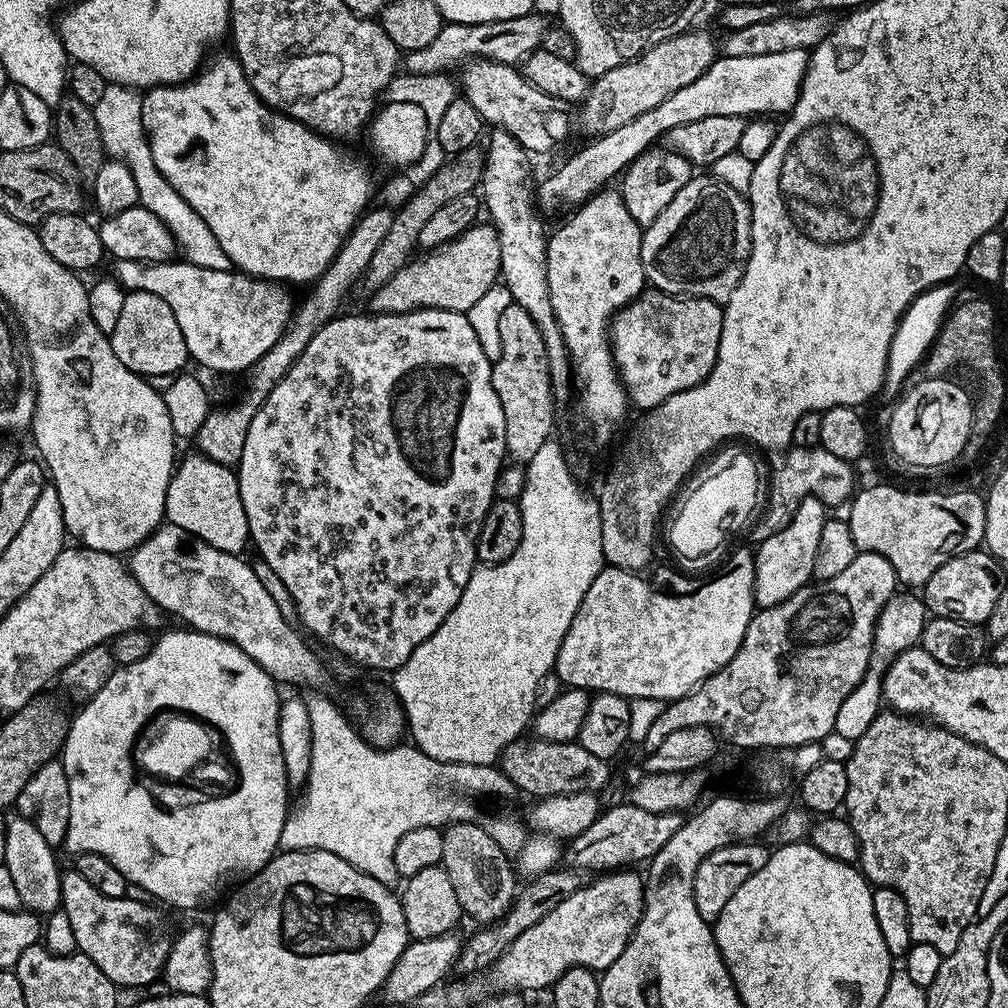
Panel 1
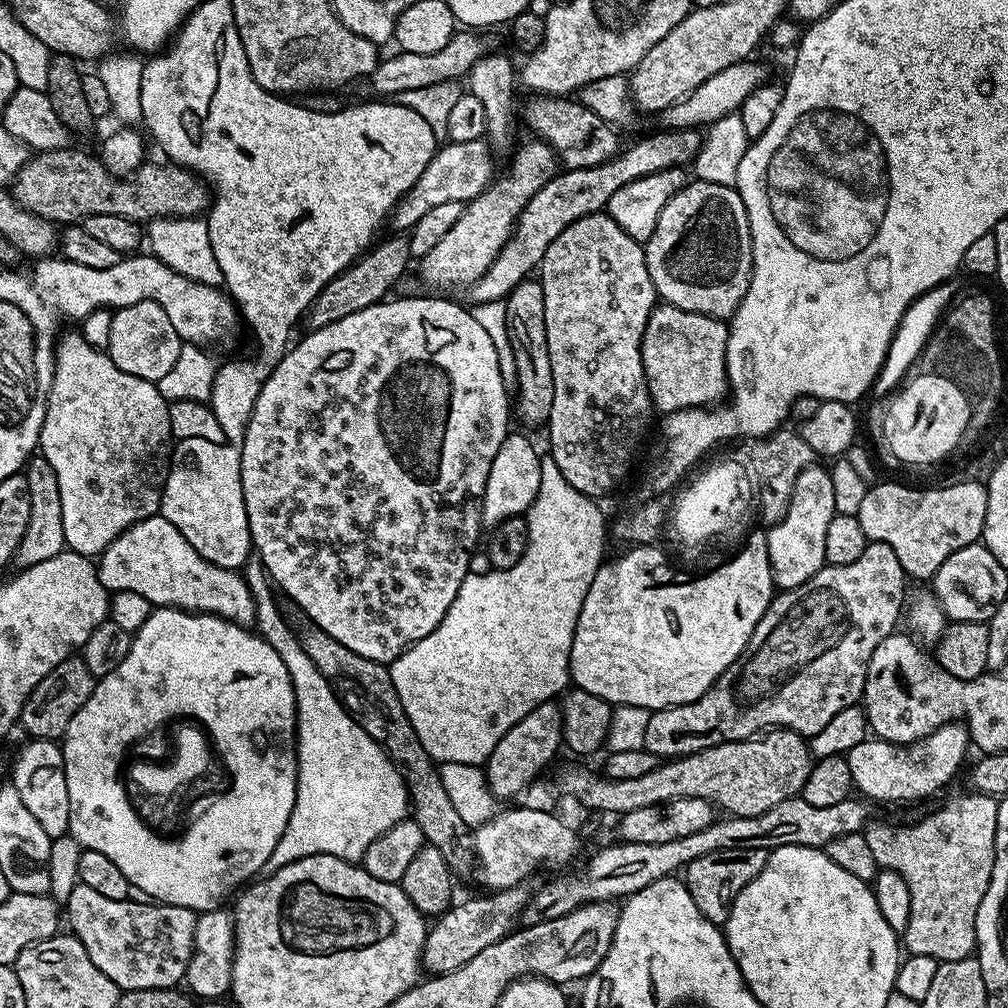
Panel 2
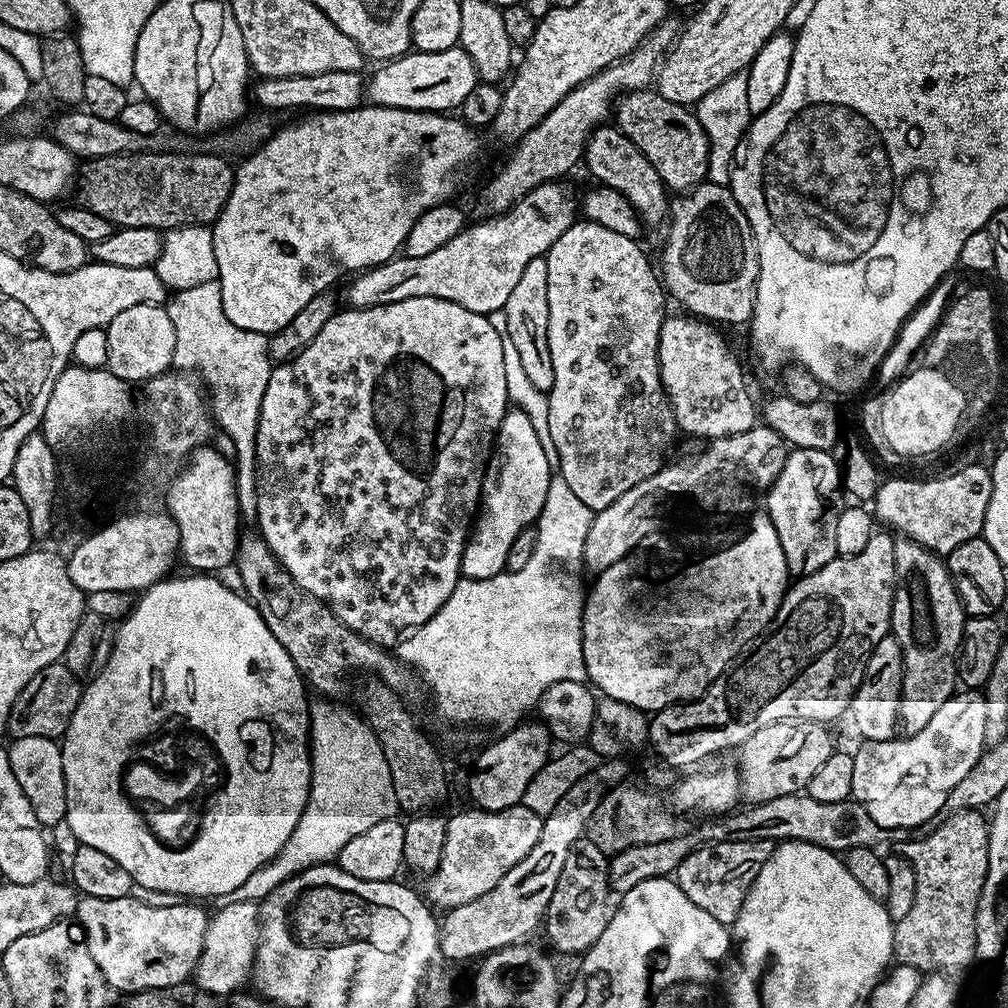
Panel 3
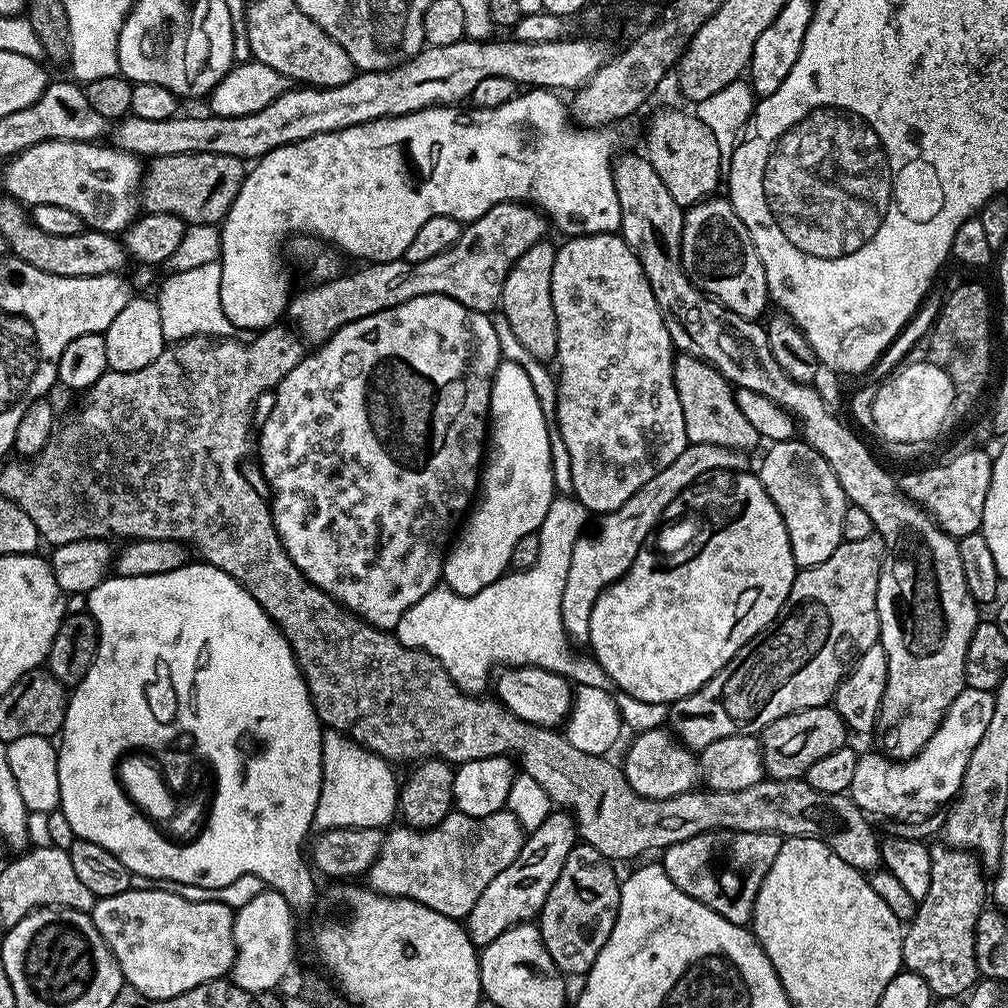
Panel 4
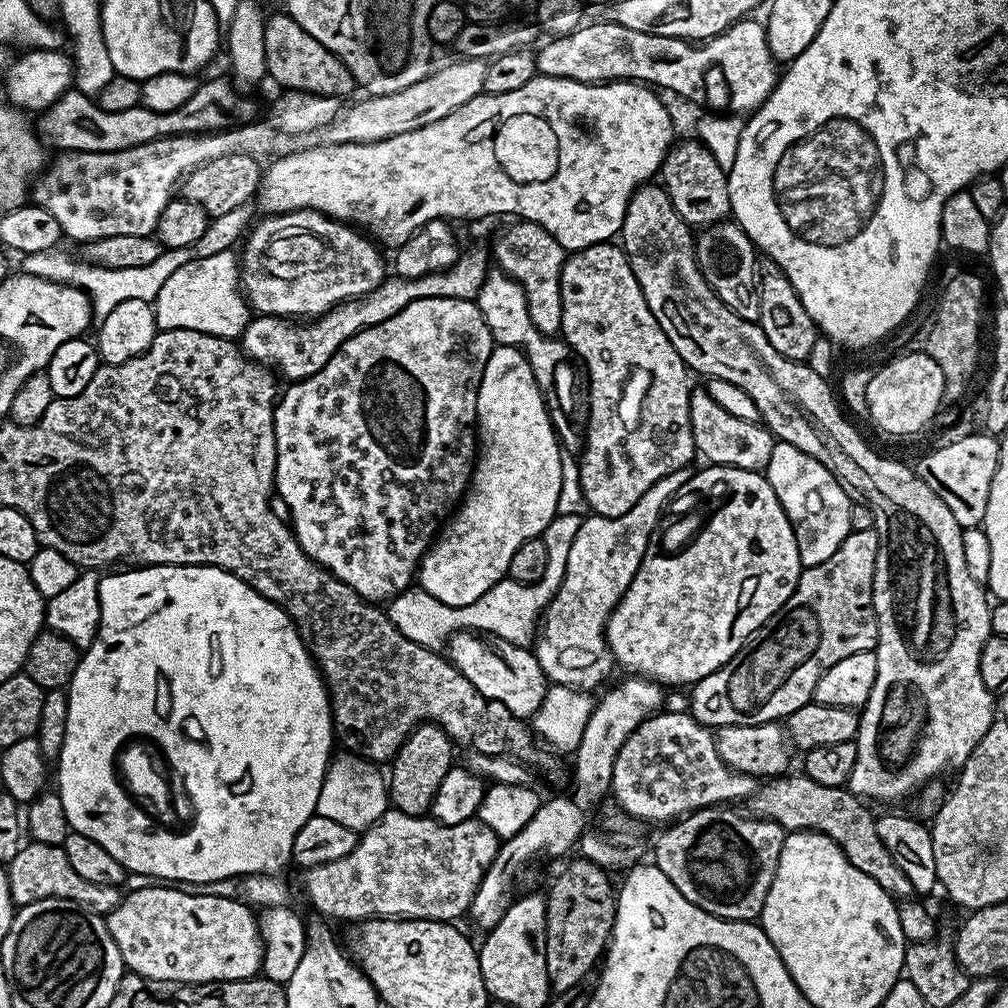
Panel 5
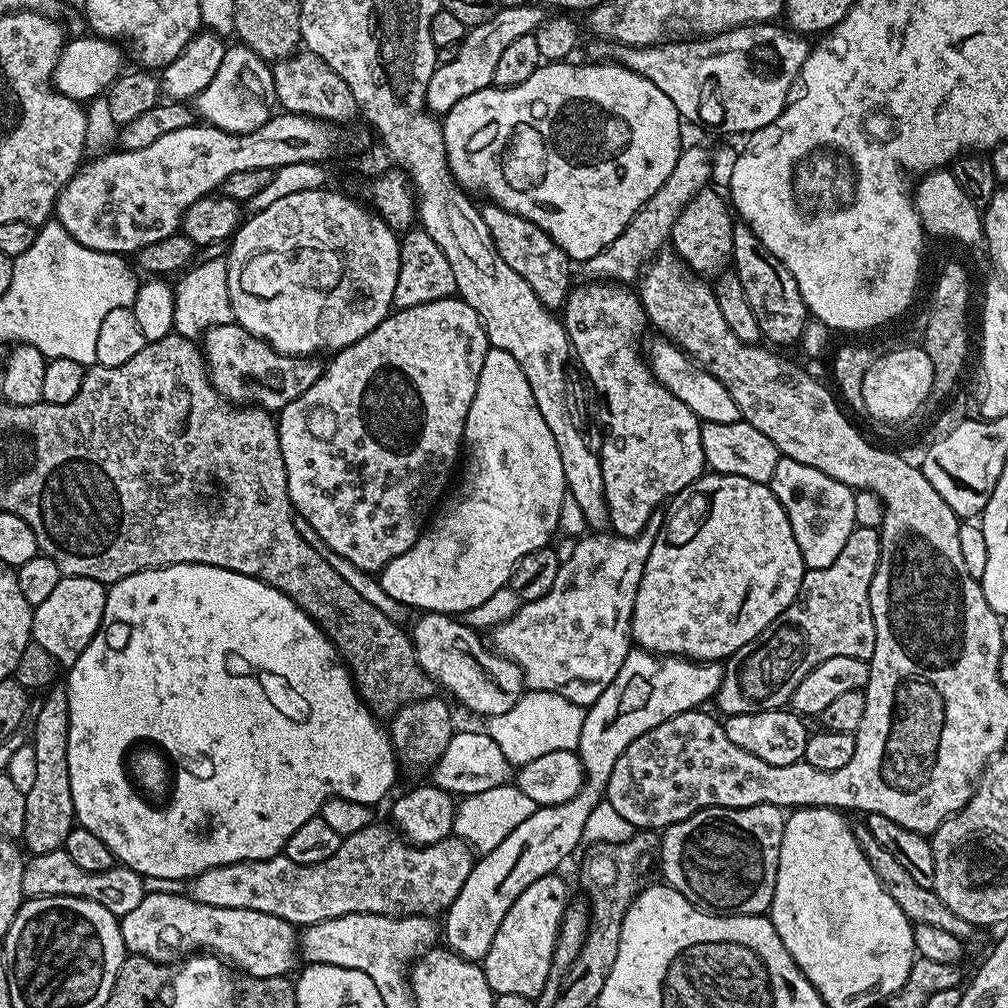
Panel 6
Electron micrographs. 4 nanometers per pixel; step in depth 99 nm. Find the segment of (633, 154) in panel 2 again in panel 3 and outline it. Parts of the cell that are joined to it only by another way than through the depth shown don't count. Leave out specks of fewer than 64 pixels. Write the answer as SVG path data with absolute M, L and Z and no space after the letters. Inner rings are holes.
M553 182L553 183L550 183L550 184L539 184L539 186L537 186L534 190L530 190L530 194L526 194L514 206L510 206L506 211L504 211L502 213L489 215L487 218L484 218L484 219L488 219L488 220L482 221L481 224L469 223L467 225L467 227L465 227L463 232L460 232L454 238L450 238L450 242L446 242L446 246L441 246L440 249L434 250L433 252L431 252L431 254L426 254L425 256L423 256L423 258L410 258L409 256L405 256L403 254L400 254L400 255L397 255L395 258L386 261L385 264L377 264L375 268L370 268L370 269L367 269L367 270L359 273L359 275L357 275L355 277L355 279L353 279L353 280L356 280L356 281L354 281L353 284L350 285L349 288L348 288L348 301L347 301L347 303L349 305L351 305L351 307L353 307L353 308L373 308L374 306L386 306L387 304L393 304L394 302L402 302L406 298L442 298L446 302L454 302L458 306L462 306L466 310L470 310L471 312L477 312L478 314L482 314L483 316L487 316L489 312L498 311L500 309L503 309L506 306L506 298L510 298L510 294L511 294L511 292L513 292L514 286L516 285L516 283L518 283L520 281L520 279L522 279L522 273L525 272L526 266L528 265L528 263L529 262L534 262L534 258L538 258L539 256L547 257L548 251L550 250L550 246L554 246L554 242L558 242L558 238L562 238L562 234L566 234L566 230L568 229L568 227L571 226L571 224L577 223L577 220L578 220L578 200L577 200L577 197L576 197L576 200L575 200L575 198L572 197L571 194L568 193L567 190L564 189L562 185L563 185L563 183L560 183L560 182Z

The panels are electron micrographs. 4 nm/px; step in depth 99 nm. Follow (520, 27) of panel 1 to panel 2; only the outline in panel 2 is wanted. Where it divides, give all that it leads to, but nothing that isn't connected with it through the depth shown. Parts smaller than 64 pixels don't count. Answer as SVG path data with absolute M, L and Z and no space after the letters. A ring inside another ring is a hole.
M472 30L457 31L455 36L438 50L438 54L410 54L397 51L396 56L388 56L377 63L376 69L369 76L359 81L358 87L364 92L389 92L395 94L406 90L419 90L422 87L442 83L444 80L464 78L471 73L475 64L486 54L483 35Z

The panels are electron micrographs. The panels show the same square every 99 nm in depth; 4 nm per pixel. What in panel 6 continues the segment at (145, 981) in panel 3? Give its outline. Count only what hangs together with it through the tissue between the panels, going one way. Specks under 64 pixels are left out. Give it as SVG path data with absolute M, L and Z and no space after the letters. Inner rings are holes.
M149 891L142 898L142 902L138 902L138 907L130 910L130 914L119 917L120 929L122 930L122 938L124 939L125 949L133 956L145 956L150 958L156 964L166 964L169 966L175 965L175 960L187 958L193 953L196 954L211 954L219 956L221 960L227 962L231 967L249 975L257 976L258 978L274 978L275 976L288 976L291 973L291 968L297 967L298 961L298 932L293 924L285 920L279 920L274 914L262 914L262 910L238 910L237 908L227 908L226 906L206 906L206 902L198 902L193 900L191 895L184 894L179 896L176 892L152 892Z

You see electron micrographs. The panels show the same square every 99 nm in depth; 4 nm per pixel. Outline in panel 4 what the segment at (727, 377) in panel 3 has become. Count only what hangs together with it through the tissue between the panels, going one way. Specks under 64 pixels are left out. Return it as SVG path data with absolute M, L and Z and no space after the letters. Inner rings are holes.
M683 354L675 357L674 382L678 390L678 402L682 402L682 418L686 418L686 434L689 444L709 444L749 450L761 443L758 430L738 410L738 402L733 385L713 364Z

